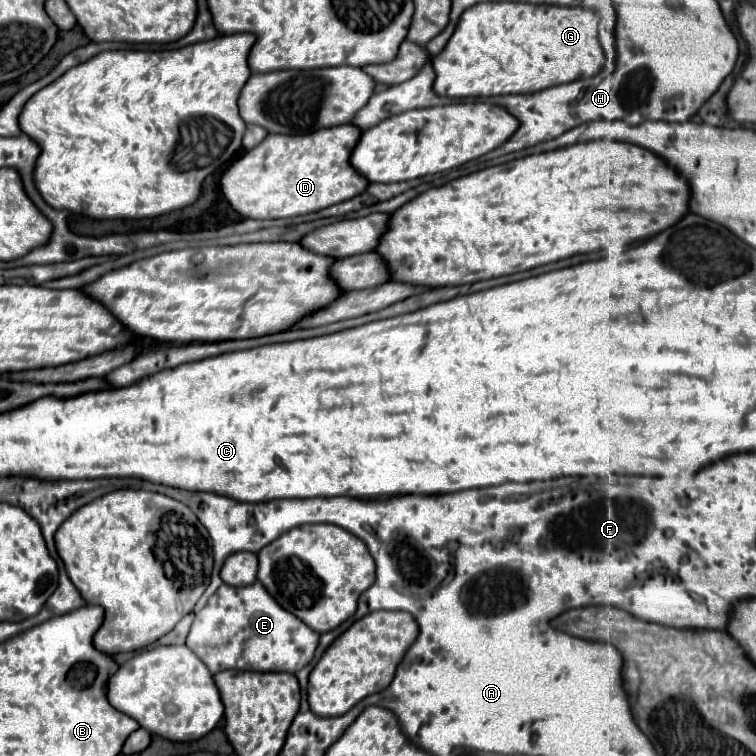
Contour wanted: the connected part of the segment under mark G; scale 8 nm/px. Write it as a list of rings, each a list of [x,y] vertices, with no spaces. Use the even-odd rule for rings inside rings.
[[[515,1],[479,3],[469,7],[445,45],[445,49],[433,57],[435,83],[433,91],[441,97],[465,99],[465,97],[491,97],[509,93],[535,93],[551,85],[569,83],[583,77],[593,77],[601,71],[607,57],[597,35],[599,15],[581,7],[557,7],[557,5],[529,5]]]

